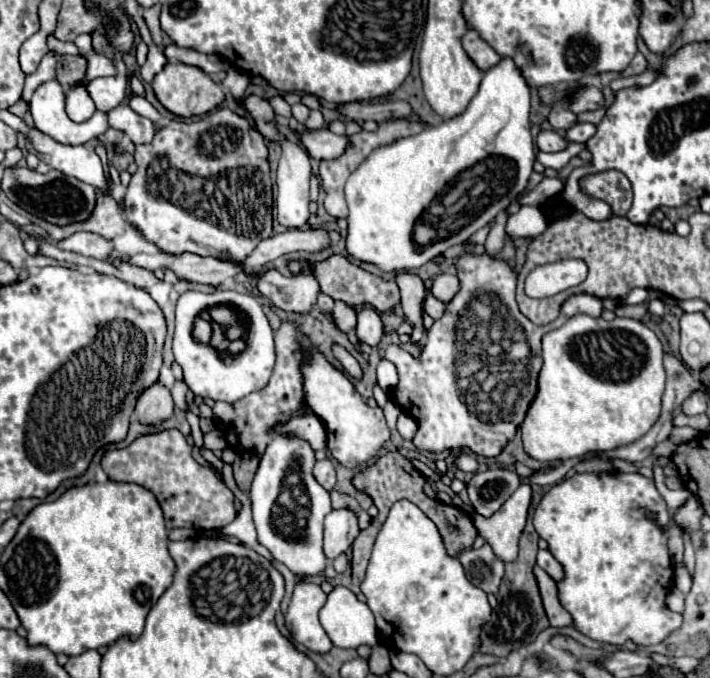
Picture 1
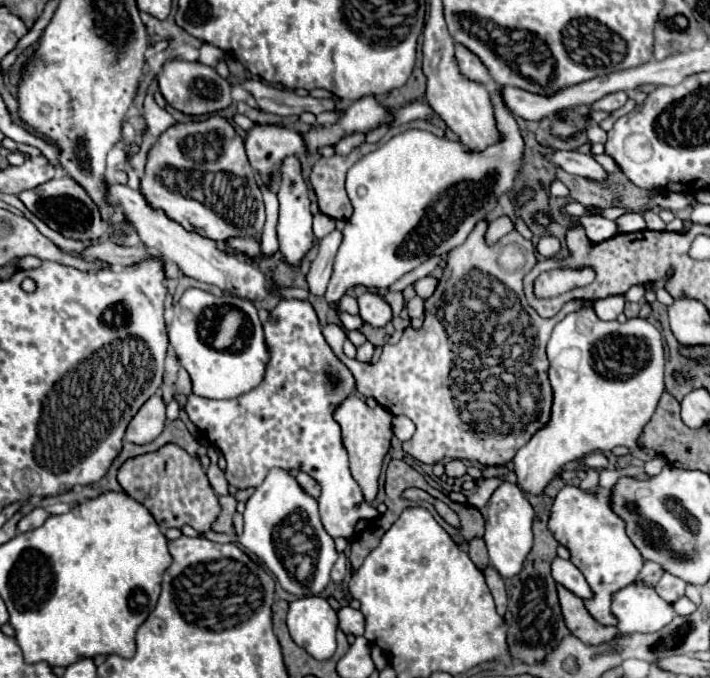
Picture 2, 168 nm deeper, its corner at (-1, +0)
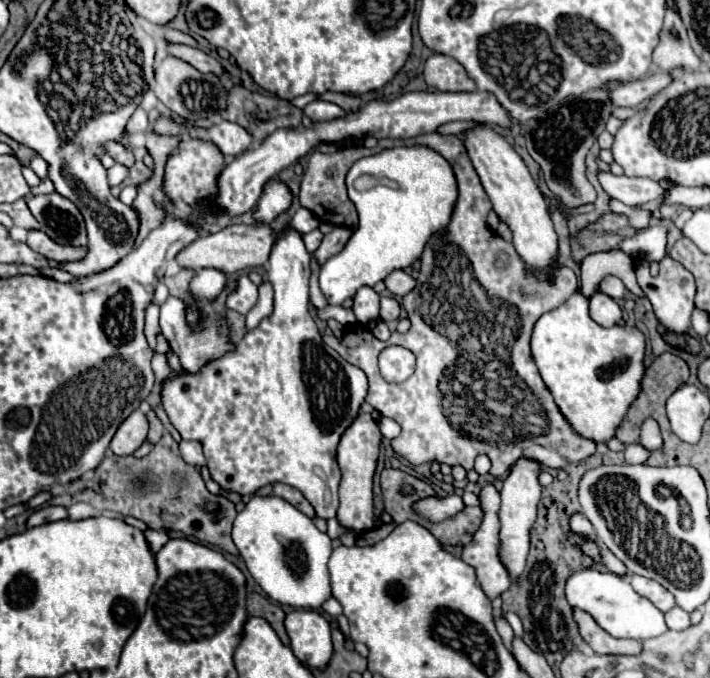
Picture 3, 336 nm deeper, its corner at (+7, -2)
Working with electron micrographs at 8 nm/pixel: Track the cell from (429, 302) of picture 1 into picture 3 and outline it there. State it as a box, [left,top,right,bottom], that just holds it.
[379,297,401,323]

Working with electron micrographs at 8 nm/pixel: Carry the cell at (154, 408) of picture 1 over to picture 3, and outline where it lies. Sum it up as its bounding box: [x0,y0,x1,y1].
[109,409,149,455]

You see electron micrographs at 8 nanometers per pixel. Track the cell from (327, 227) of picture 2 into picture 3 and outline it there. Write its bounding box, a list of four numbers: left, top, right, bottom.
[305,229,323,255]

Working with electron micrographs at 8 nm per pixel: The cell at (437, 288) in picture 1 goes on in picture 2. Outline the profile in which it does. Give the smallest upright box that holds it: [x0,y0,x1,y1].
[415,275,439,299]

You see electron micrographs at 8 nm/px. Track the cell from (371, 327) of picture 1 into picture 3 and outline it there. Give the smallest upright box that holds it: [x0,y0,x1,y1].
[353,287,379,325]

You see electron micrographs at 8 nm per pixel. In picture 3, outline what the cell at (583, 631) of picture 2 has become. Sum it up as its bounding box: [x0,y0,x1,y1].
[575,609,643,655]

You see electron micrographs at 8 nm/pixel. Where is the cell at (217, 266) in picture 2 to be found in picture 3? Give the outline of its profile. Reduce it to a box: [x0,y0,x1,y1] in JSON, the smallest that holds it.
[227,275,257,315]

